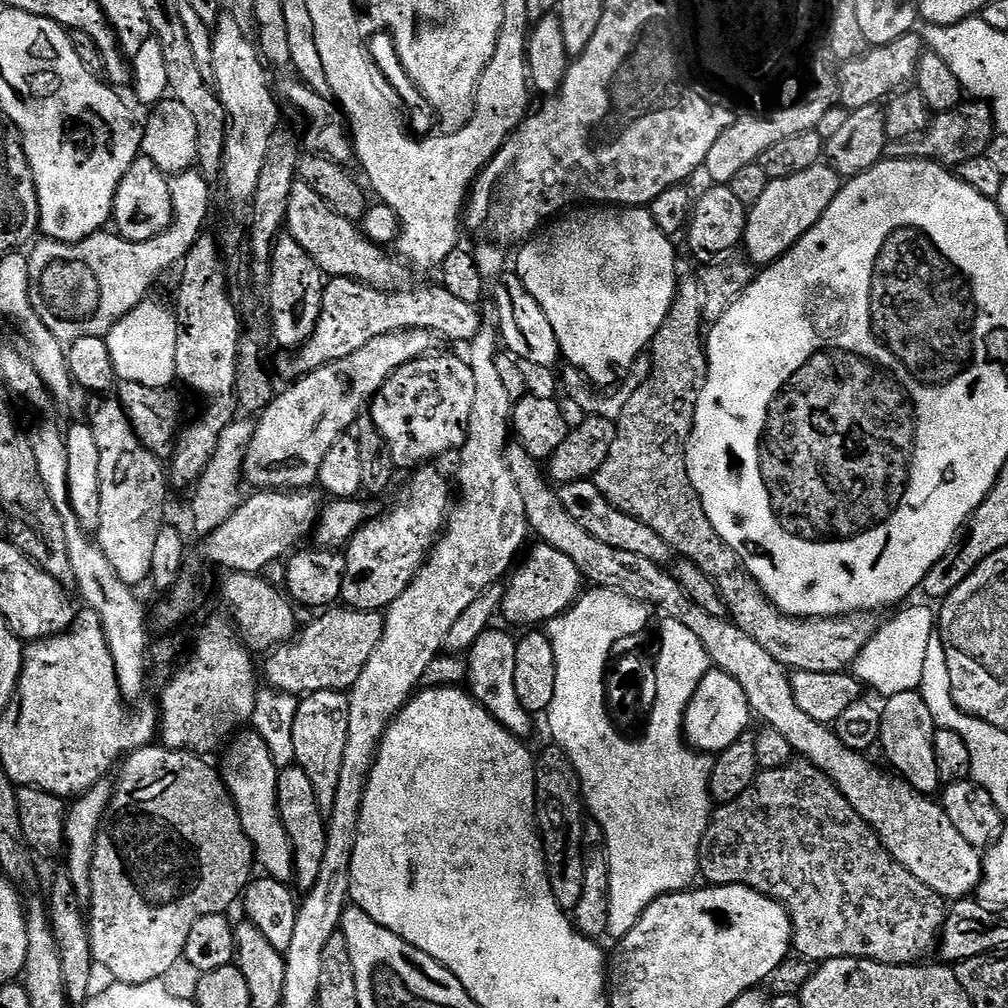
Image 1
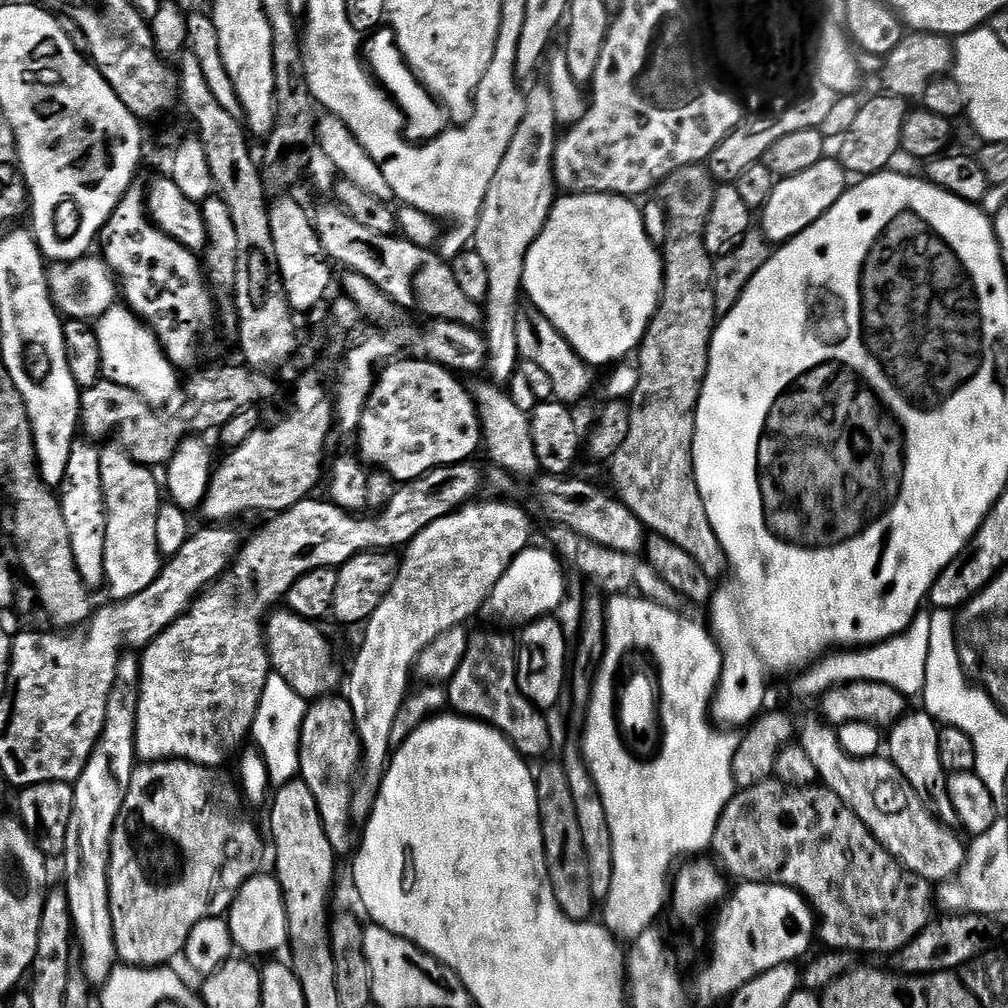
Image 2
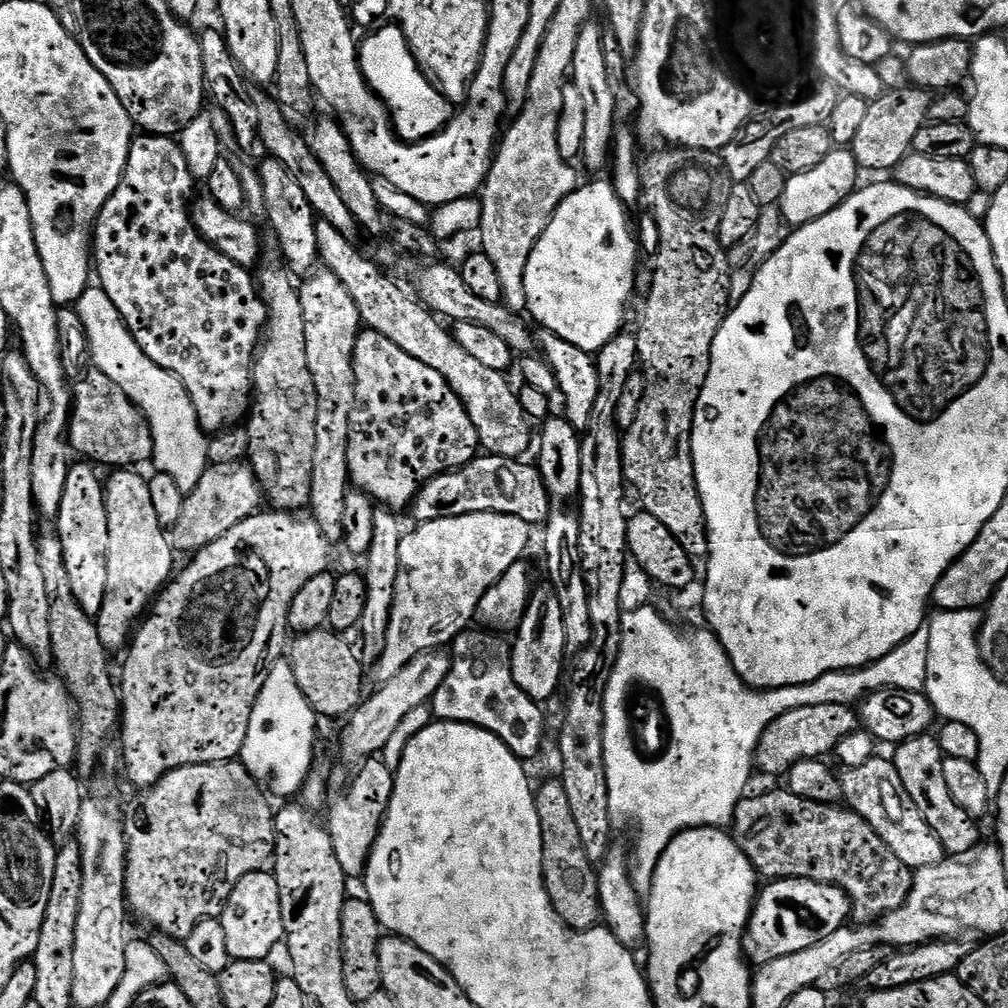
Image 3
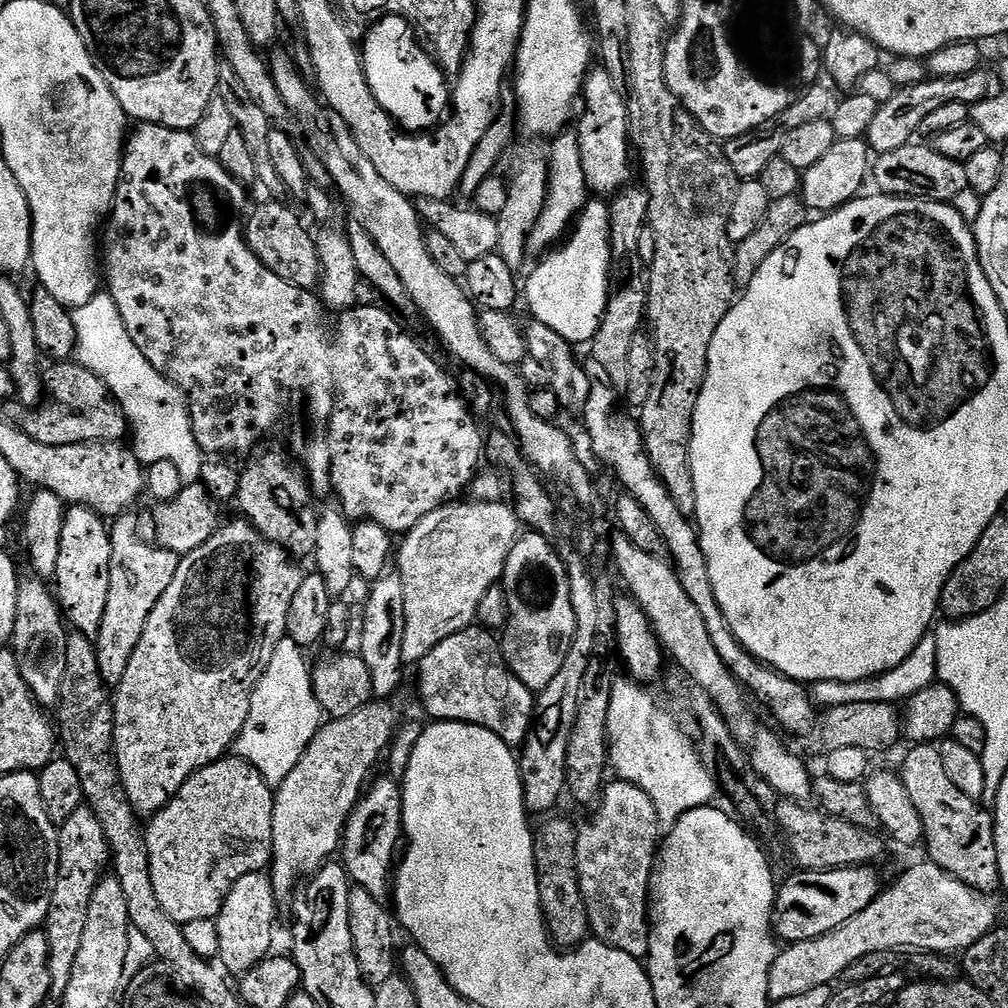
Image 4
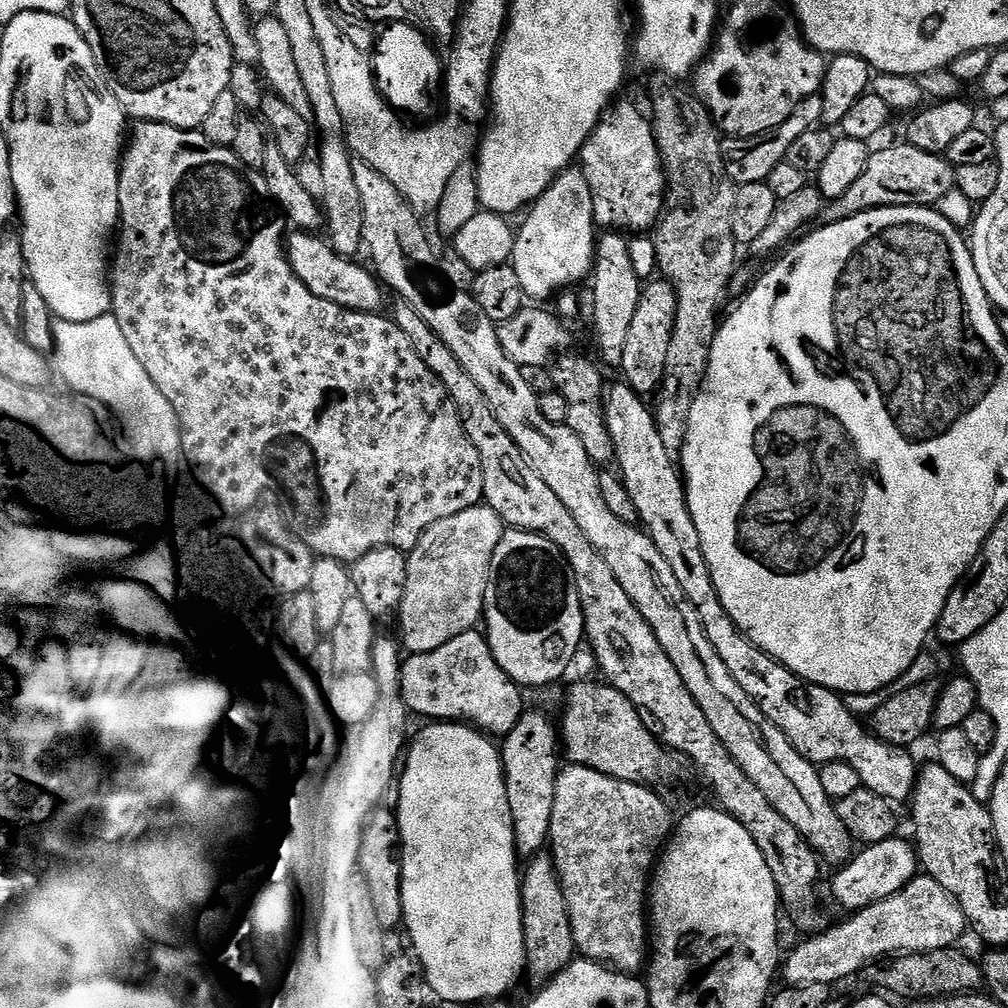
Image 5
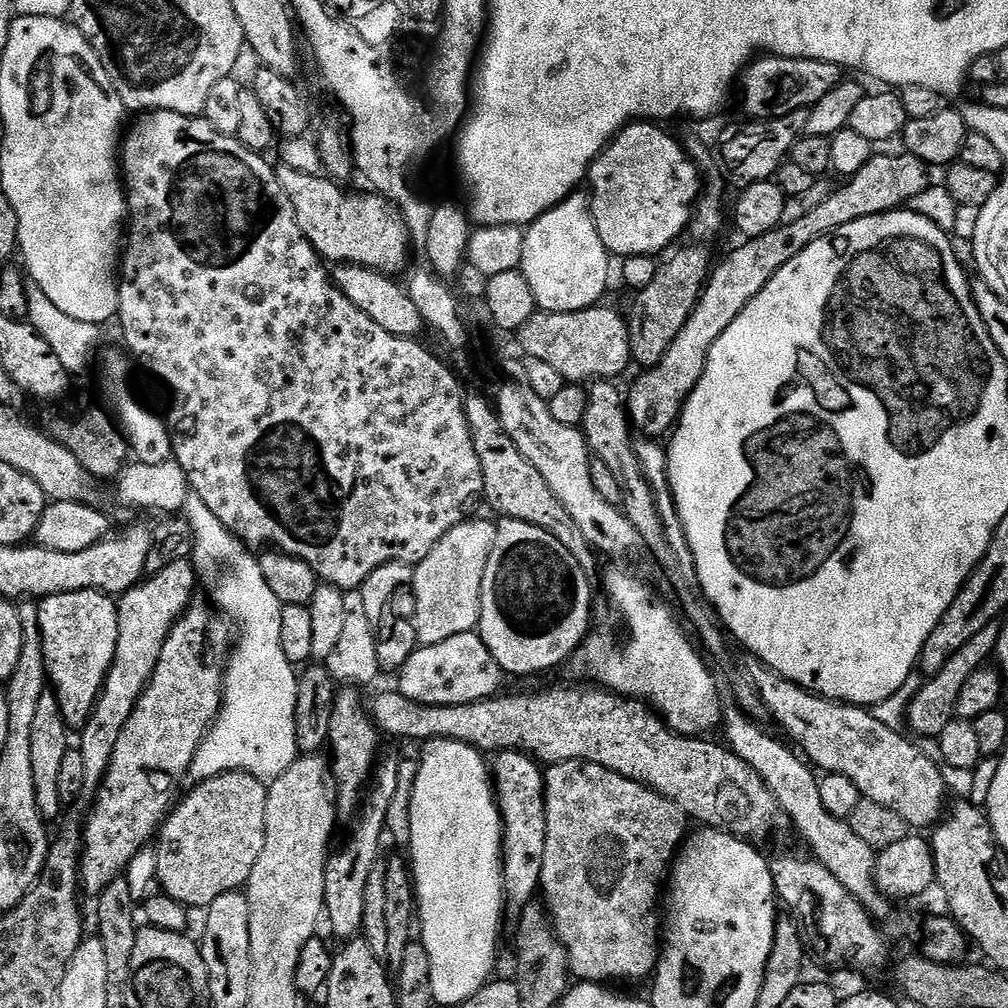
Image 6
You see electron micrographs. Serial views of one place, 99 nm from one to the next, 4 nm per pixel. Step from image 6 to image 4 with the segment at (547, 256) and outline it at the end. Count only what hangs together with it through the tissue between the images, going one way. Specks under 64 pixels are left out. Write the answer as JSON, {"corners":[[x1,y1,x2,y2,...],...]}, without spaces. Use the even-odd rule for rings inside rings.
{"corners":[[566,130,555,137,550,155,550,171,548,174,548,197,544,203,542,214,534,226,528,239,529,253,544,254,553,246,559,245,569,235,585,204,590,199,590,189,586,182,586,174,582,170,582,150,580,138,575,131]]}

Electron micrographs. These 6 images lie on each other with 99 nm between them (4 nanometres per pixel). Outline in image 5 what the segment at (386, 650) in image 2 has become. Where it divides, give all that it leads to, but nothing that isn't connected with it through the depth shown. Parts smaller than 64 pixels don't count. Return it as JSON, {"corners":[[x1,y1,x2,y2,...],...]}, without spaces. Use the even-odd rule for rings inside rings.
{"corners":[[477,506,462,510,462,514,442,518,422,533,408,556,408,581,404,600,398,609,399,619,404,619,402,644,409,653,438,650,438,646,450,642,450,638,458,638,458,634,473,631,479,625,476,624,479,620,481,623,486,612,484,595,490,592,490,577,494,572,496,542,505,528,504,521,496,511,487,506]]}

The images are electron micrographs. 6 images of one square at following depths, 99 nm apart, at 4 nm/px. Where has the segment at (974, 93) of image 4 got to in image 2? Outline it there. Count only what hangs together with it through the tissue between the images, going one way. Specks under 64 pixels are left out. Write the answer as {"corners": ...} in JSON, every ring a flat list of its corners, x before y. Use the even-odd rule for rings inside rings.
{"corners":[[881,94,873,100,864,100,858,110,858,118,854,118,850,130,839,137,840,165,853,177,863,178,873,176,876,172,885,171,888,164,900,152,900,139,902,138,902,122,906,122,910,108,903,99,889,94]]}

